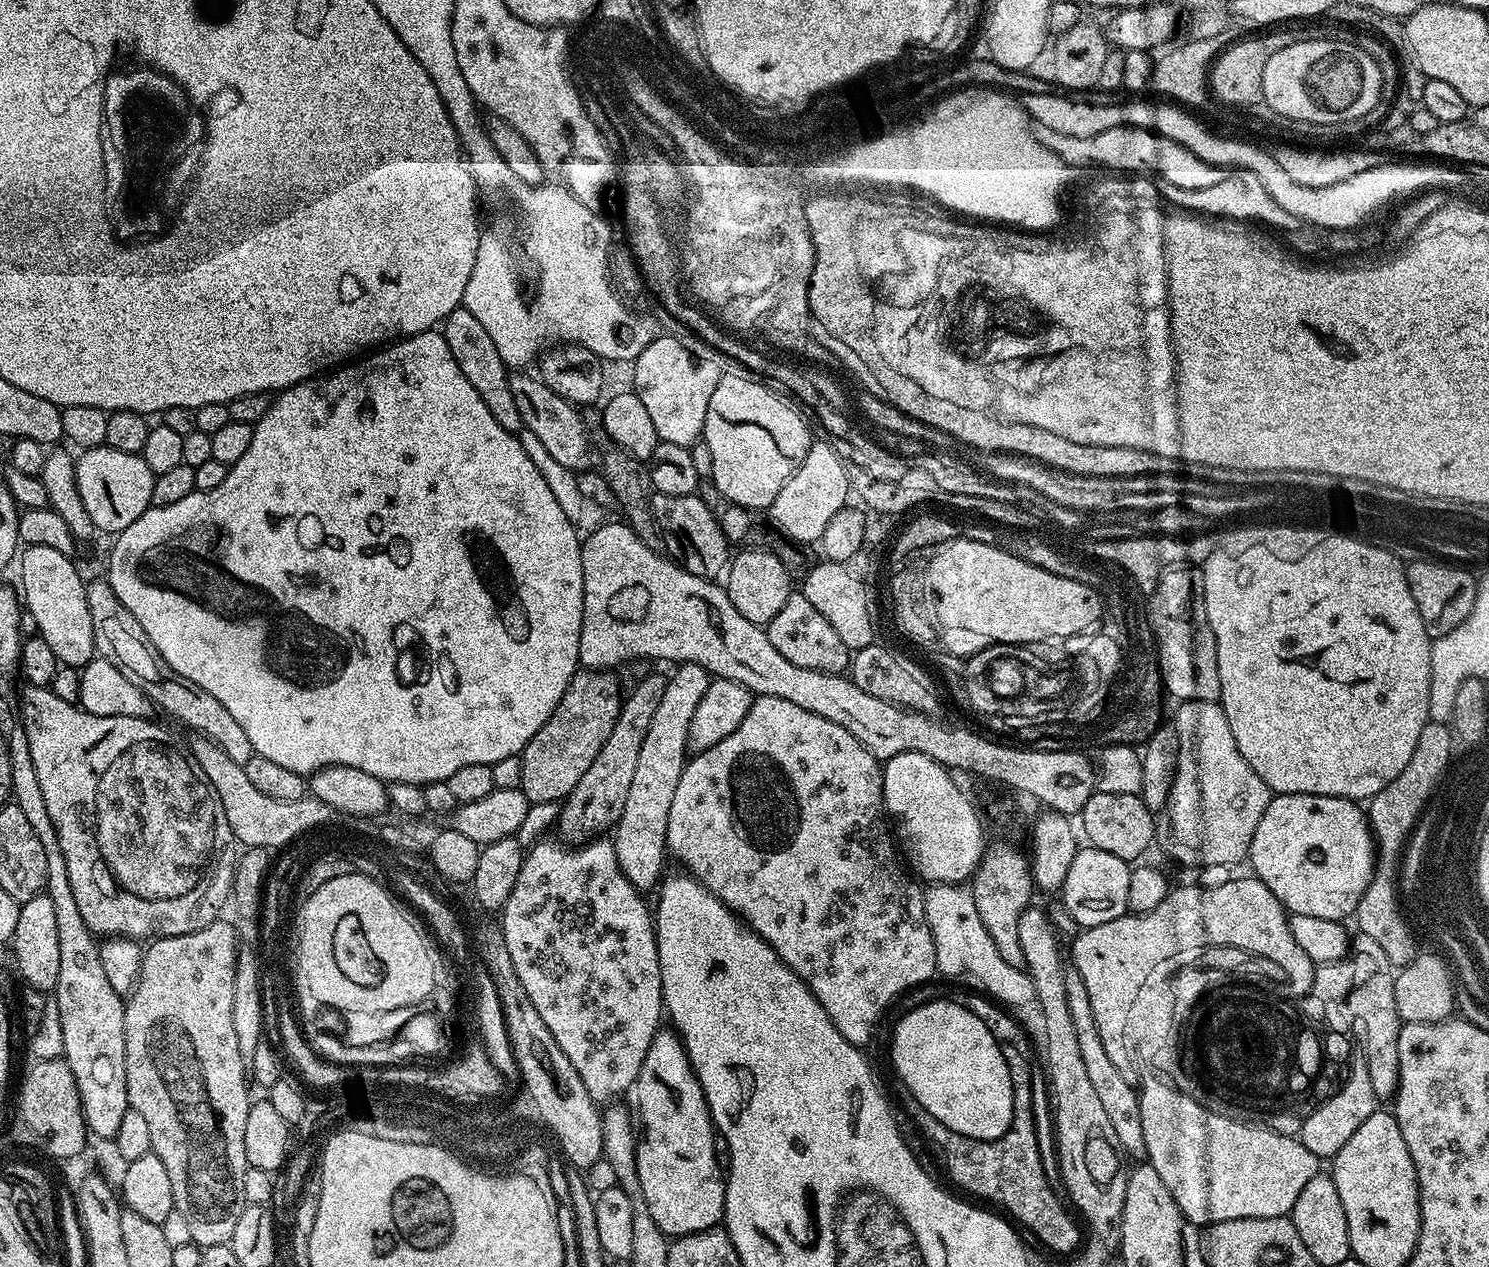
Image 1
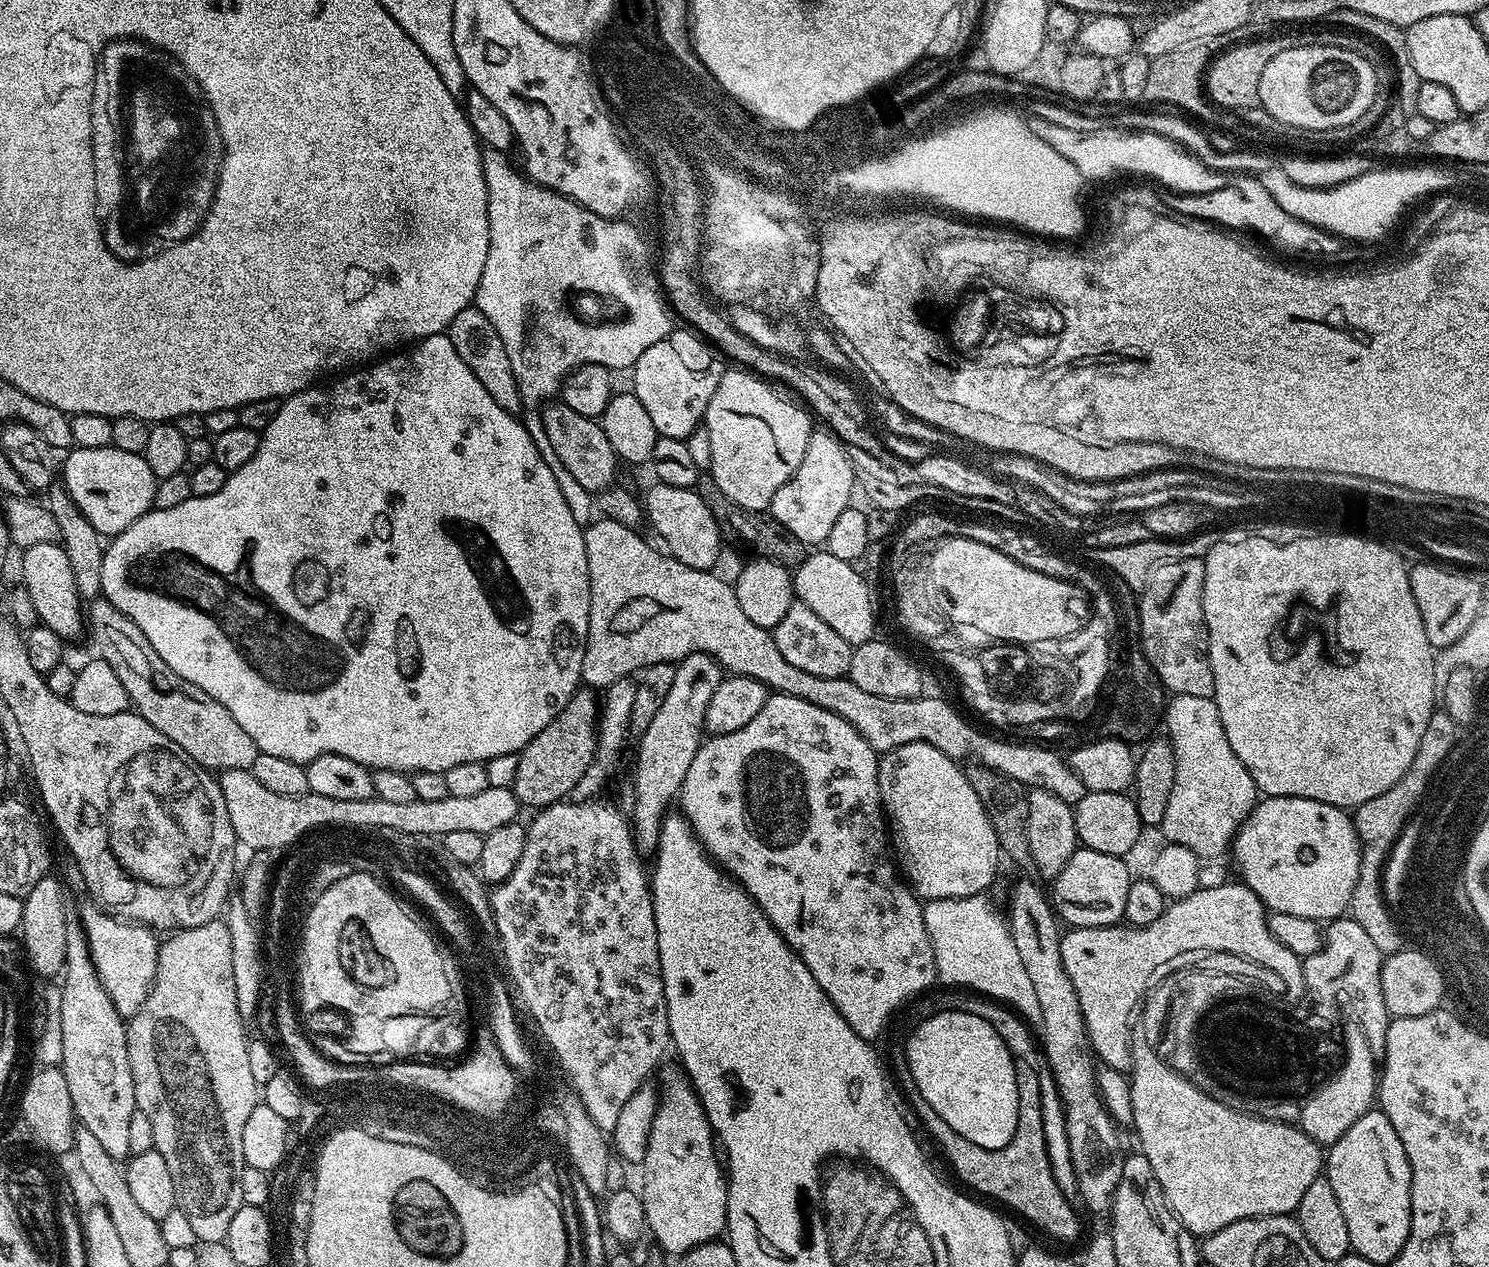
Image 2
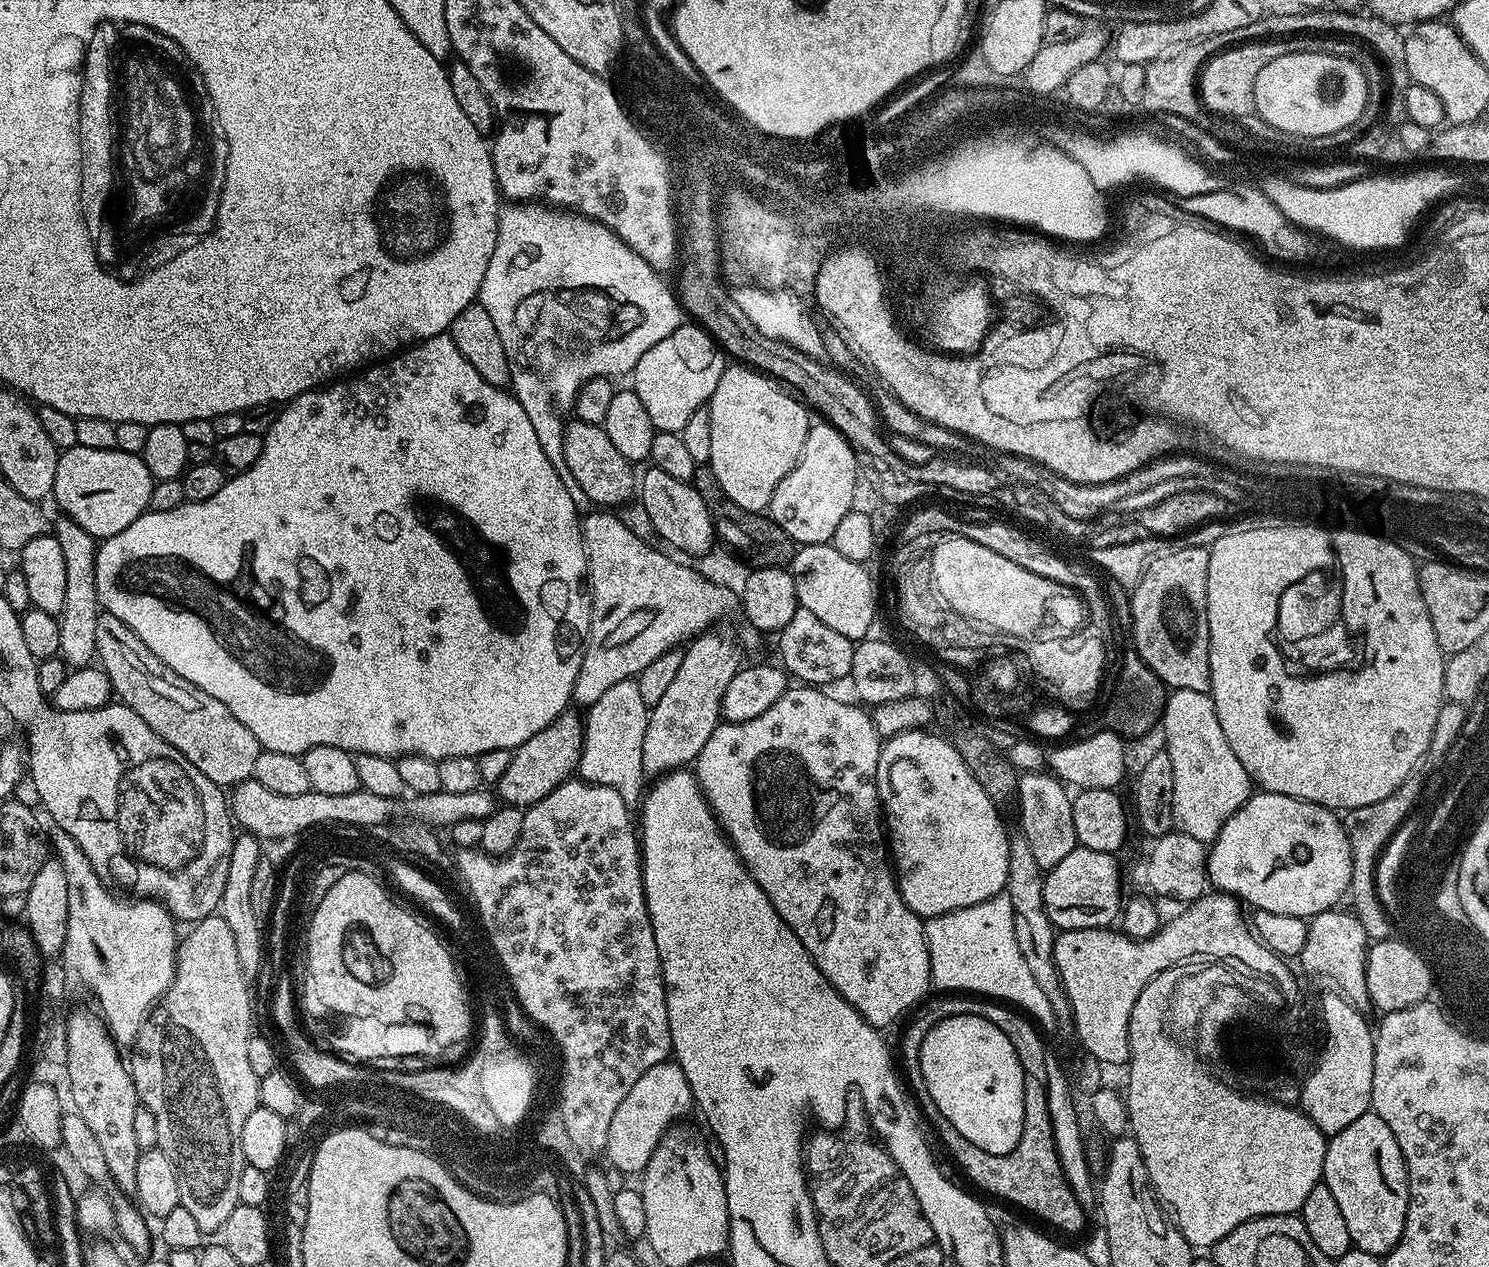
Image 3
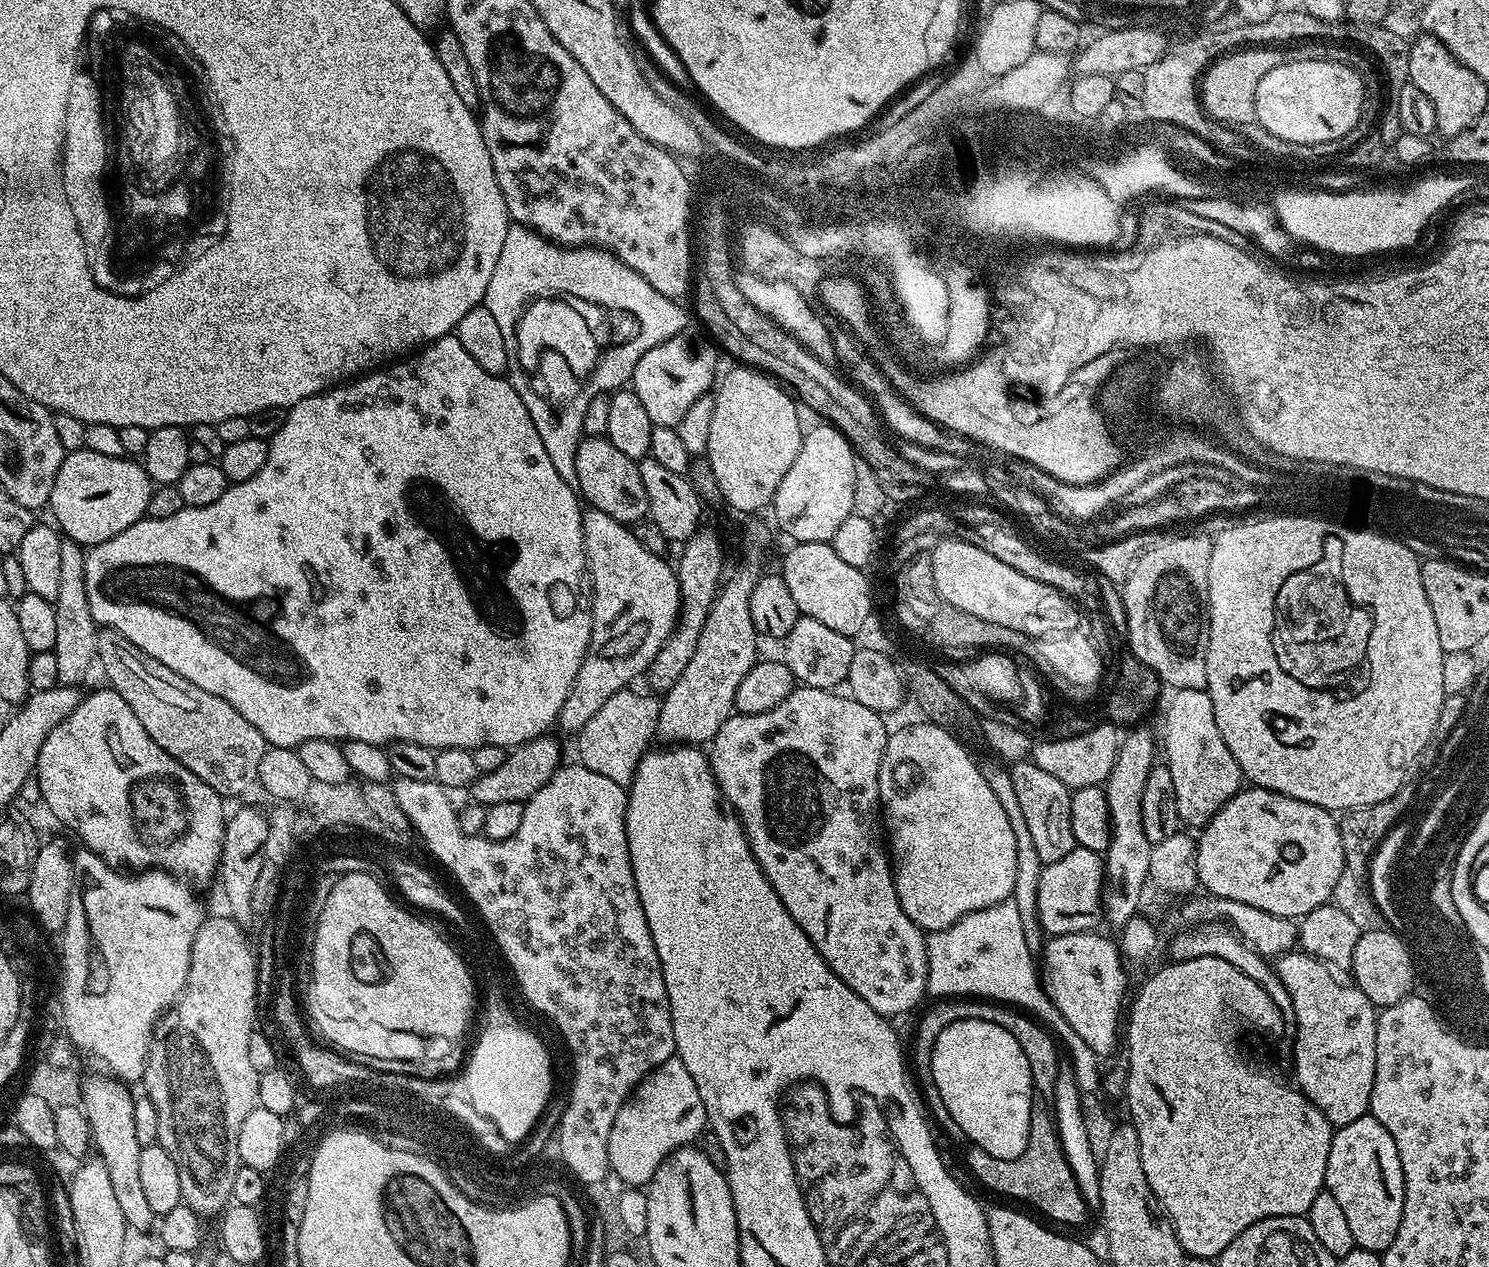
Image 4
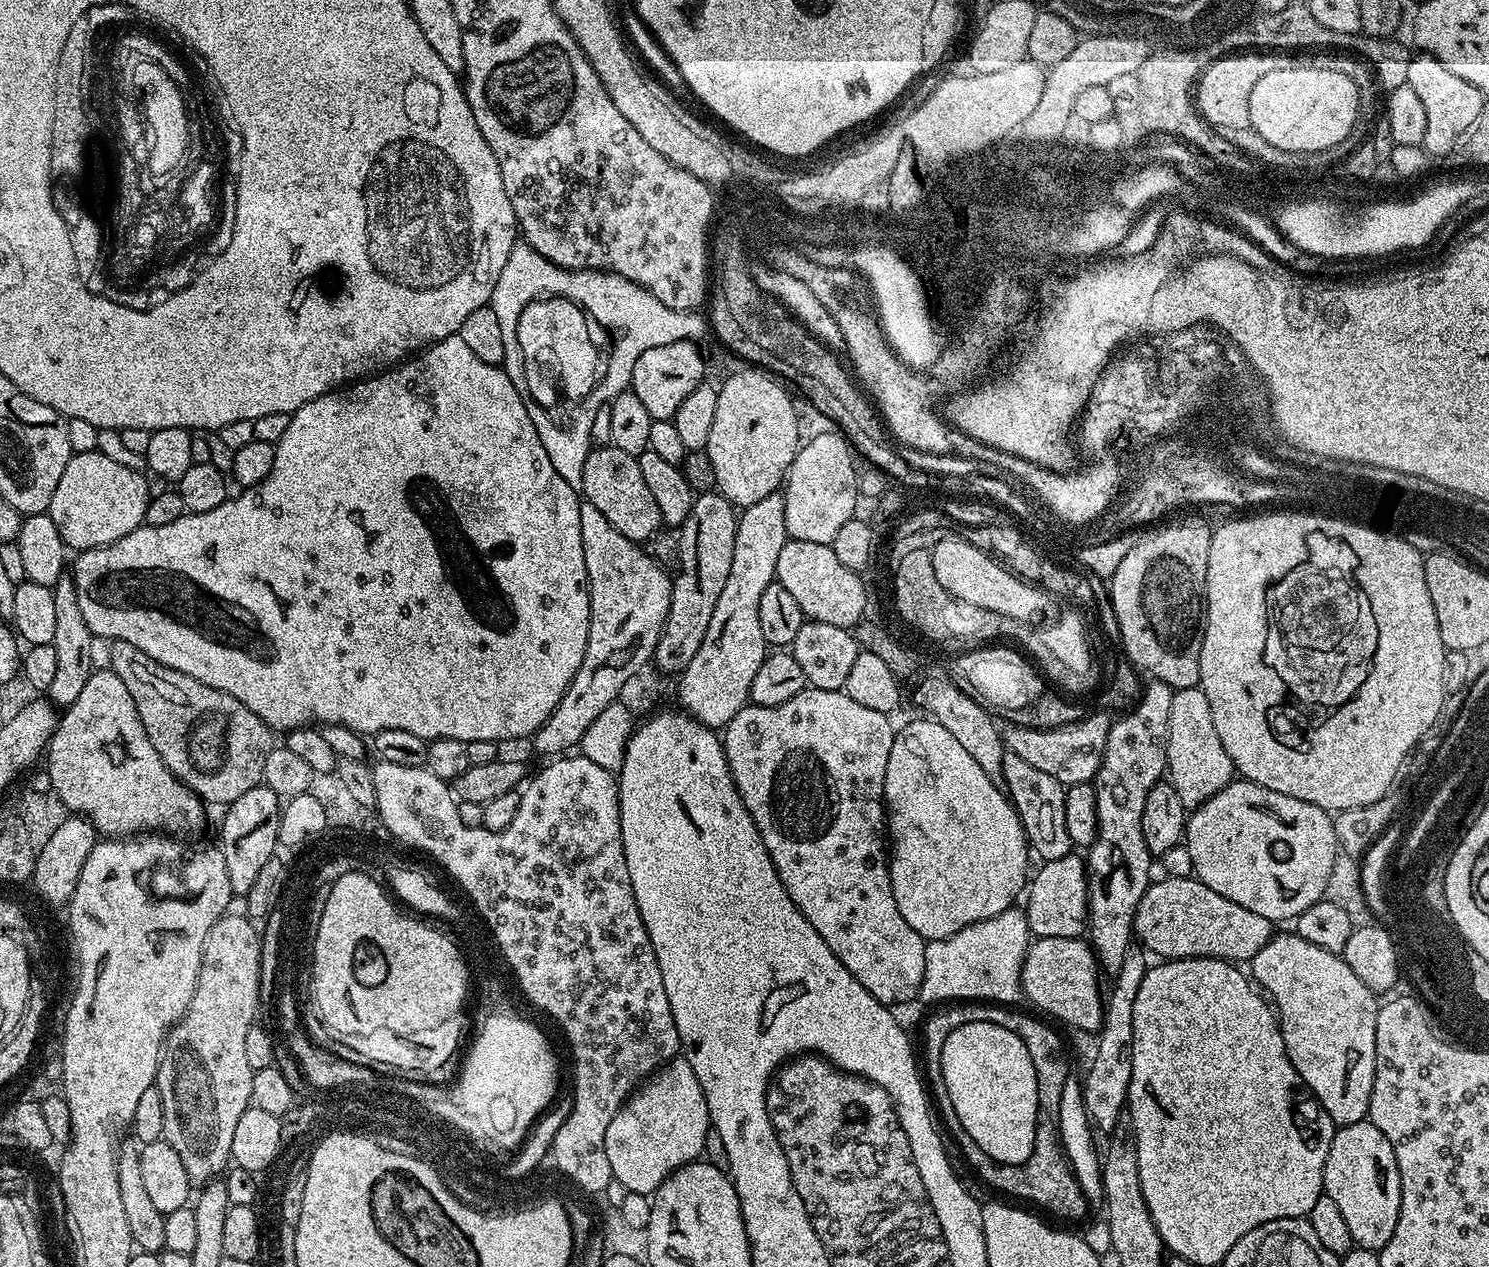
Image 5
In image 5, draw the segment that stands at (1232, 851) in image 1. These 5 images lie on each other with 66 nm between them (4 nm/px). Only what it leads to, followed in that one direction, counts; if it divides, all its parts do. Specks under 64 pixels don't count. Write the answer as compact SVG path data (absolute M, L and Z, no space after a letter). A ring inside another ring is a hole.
M1199 686L1178 688L1172 693L1166 776L1174 786L1174 790L1178 790L1178 798L1182 798L1184 807L1189 810L1199 808L1204 801L1231 784L1234 779L1230 754L1226 754L1222 746L1218 730L1214 730L1210 702Z

